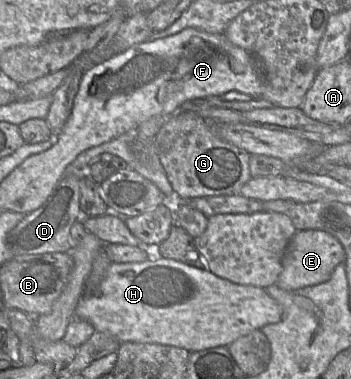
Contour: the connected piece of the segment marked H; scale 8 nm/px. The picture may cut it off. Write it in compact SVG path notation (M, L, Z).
M151 256L143 262L112 262L98 287L83 295L74 311L75 316L92 324L96 331L111 335L121 343L157 343L181 347L190 352L229 346L253 330L279 322L282 314L282 306L265 288L236 284L206 268L158 256Z

